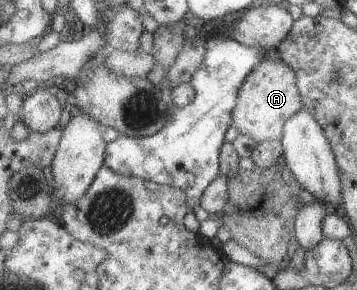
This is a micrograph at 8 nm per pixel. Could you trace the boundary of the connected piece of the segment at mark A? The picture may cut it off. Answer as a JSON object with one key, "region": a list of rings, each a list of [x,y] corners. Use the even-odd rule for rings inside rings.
{"region":[[[280,59],[259,62],[243,80],[237,94],[237,103],[233,108],[232,125],[241,135],[248,135],[255,141],[280,141],[285,120],[303,110],[293,70]]]}

